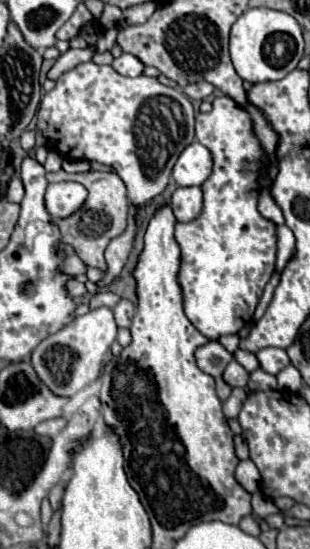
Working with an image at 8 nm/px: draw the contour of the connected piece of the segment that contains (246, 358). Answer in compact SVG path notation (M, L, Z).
M237 350L235 354L235 360L247 370L247 372L255 372L257 368L259 368L259 360L257 360L257 356L253 354L253 352L247 352L247 350Z

